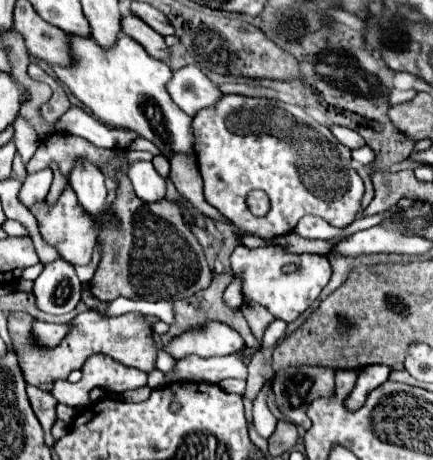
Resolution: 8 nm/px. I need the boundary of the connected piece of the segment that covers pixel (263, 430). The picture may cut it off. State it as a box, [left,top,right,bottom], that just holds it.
[254,380,276,438]

